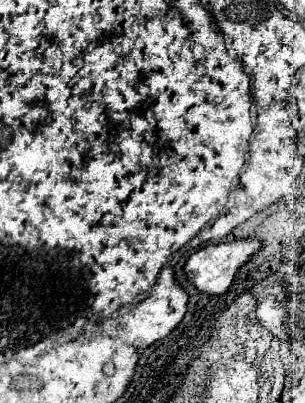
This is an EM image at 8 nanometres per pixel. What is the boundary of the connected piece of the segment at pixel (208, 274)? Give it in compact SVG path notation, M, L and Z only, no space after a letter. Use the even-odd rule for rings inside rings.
M254 239L206 245L188 257L184 273L200 293L224 295L238 267L244 265L258 249L260 241Z

